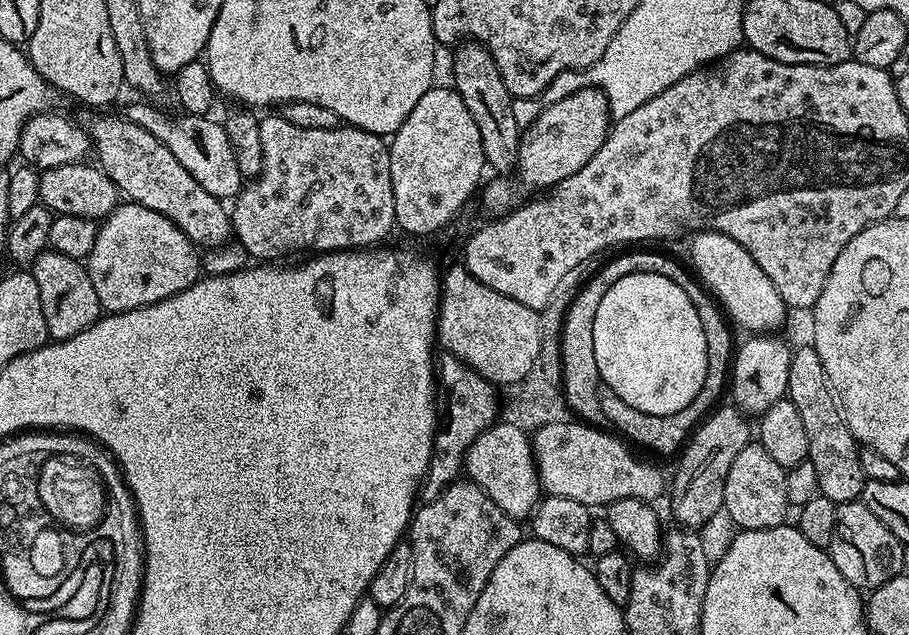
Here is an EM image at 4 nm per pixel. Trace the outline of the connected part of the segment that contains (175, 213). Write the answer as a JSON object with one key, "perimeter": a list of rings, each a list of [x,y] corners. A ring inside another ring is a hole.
{"perimeter":[[[104,110],[80,111],[84,112],[75,113],[74,119],[88,136],[94,156],[96,152],[100,159],[99,167],[116,183],[117,193],[124,195],[125,192],[128,195],[125,197],[133,204],[158,210],[158,214],[170,218],[170,222],[174,222],[174,226],[201,249],[219,249],[229,243],[233,235],[229,209],[214,198],[214,194],[206,194],[206,190],[194,182],[186,166],[182,166],[182,162],[178,162],[178,158],[150,134],[150,130],[134,126],[134,122],[123,115],[107,116]]]}

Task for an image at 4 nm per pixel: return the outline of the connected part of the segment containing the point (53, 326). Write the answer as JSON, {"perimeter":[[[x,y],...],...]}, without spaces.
{"perimeter":[[[45,250],[31,263],[30,271],[34,282],[38,282],[38,298],[42,298],[46,330],[53,341],[74,338],[74,334],[82,334],[82,330],[100,319],[102,309],[98,293],[94,291],[94,282],[90,282],[90,274],[81,261],[66,258],[66,254]]]}

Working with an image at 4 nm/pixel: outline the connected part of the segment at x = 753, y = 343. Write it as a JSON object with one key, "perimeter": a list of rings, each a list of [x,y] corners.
{"perimeter":[[[752,334],[744,345],[735,349],[730,365],[731,403],[745,414],[763,414],[774,402],[785,399],[788,394],[790,362],[793,349],[788,348],[780,334]]]}

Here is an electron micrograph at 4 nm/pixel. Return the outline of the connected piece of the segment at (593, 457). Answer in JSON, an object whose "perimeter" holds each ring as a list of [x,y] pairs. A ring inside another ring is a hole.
{"perimeter":[[[567,419],[544,424],[536,436],[534,432],[531,437],[532,457],[536,460],[540,487],[547,495],[574,498],[574,502],[589,506],[607,506],[622,498],[656,502],[663,492],[665,495],[666,476],[664,480],[654,465],[639,460],[619,435],[603,432],[605,429],[600,426]]]}

